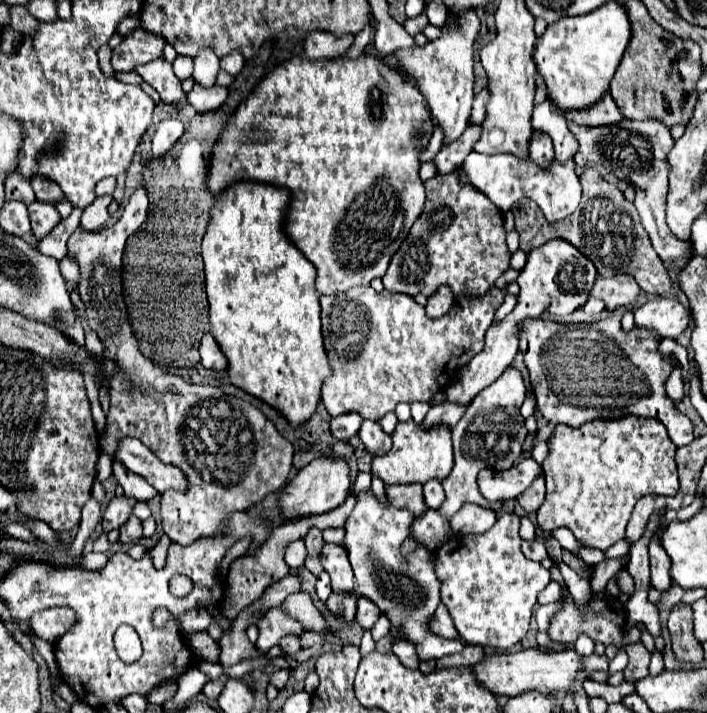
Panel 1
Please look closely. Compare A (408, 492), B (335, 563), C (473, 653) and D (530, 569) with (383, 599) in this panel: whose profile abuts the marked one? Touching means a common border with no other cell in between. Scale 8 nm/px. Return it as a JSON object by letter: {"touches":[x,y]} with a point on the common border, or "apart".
{"A":{"touches":[403,508]},"B":{"touches":[350,566]},"C":{"touches":[452,653]},"D":{"touches":[434,568]}}

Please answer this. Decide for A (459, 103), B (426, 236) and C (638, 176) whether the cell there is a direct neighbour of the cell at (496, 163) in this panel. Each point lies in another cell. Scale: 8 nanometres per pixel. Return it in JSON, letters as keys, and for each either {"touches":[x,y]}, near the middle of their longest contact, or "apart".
{"A":"apart","B":{"touches":[478,192]},"C":{"touches":[574,165]}}

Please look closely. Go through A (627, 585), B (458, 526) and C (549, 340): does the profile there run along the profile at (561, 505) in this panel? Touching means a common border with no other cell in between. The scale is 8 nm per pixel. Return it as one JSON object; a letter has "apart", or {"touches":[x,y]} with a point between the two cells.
{"A":"apart","B":"apart","C":{"touches":[624,417]}}

